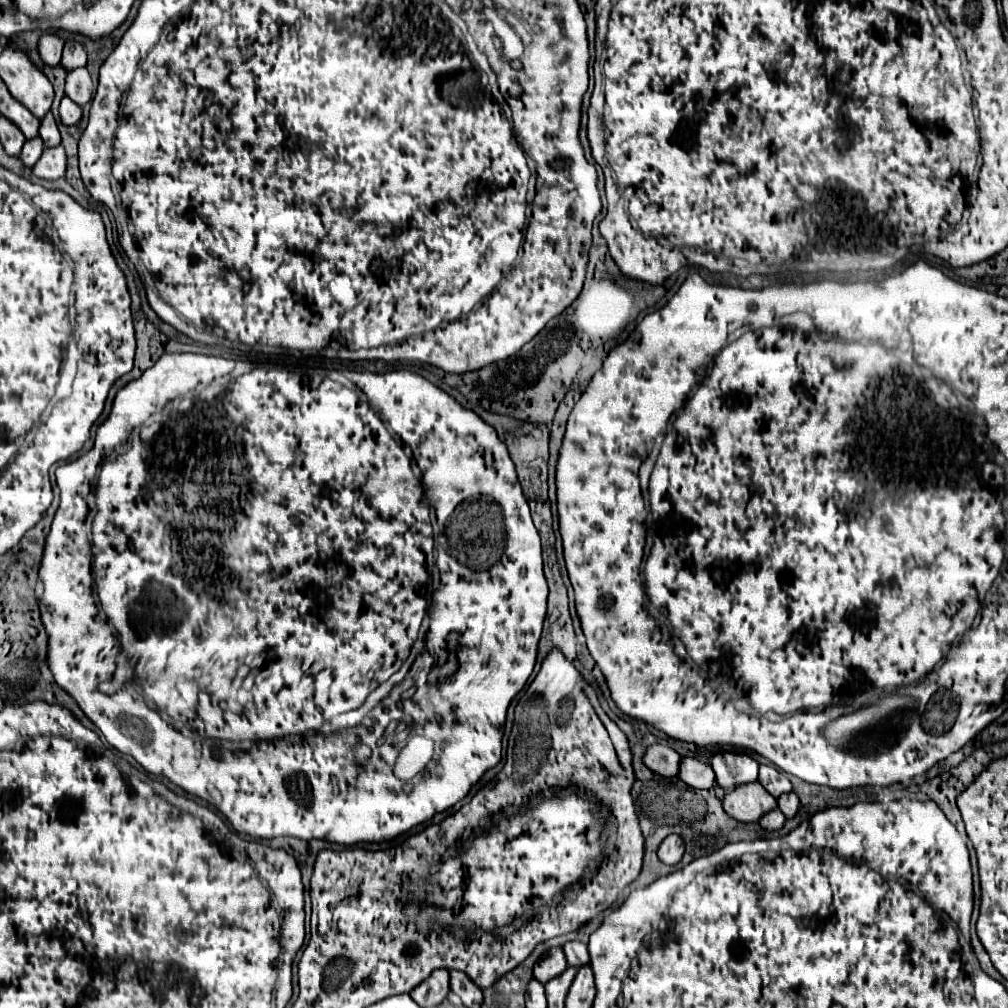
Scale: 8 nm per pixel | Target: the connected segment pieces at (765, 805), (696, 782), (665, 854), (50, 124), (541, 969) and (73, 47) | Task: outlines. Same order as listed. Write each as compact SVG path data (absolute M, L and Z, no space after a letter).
M757 781L739 785L723 797L725 813L743 823L755 823L761 815L773 811L775 807L777 801Z
M683 757L679 765L679 781L693 789L711 789L715 785L715 773L711 771L711 765L701 763L693 757Z
M669 835L659 845L659 859L667 865L677 865L683 857L683 851L685 851L683 839L679 835Z
M51 111L41 119L39 135L41 135L41 139L43 139L45 147L55 147L55 145L59 145L59 143L61 143L59 129L57 129L57 123L55 123L55 117L53 117L53 113L51 113Z
M557 947L557 949L547 951L547 955L535 965L533 977L535 977L537 981L541 981L541 983L547 983L547 981L551 981L553 977L561 975L565 969L567 969L567 959L565 959L565 955L563 955L563 949Z
M67 39L65 49L63 49L63 59L61 65L71 71L73 67L85 67L87 65L87 51L83 49L81 41L77 39Z

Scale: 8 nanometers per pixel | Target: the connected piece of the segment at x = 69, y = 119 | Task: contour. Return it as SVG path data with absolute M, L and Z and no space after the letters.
M63 97L61 105L59 105L59 115L65 125L77 125L81 119L81 107L75 101L71 101L69 97Z

